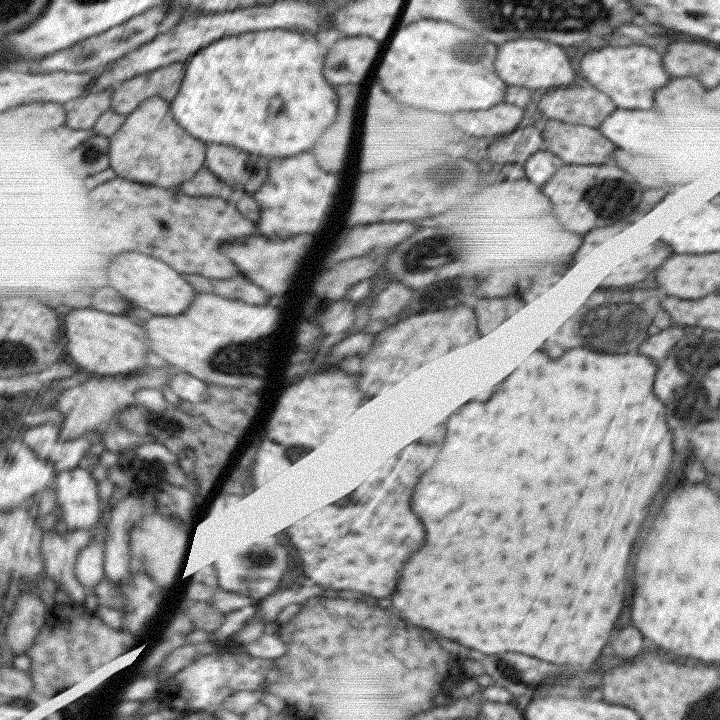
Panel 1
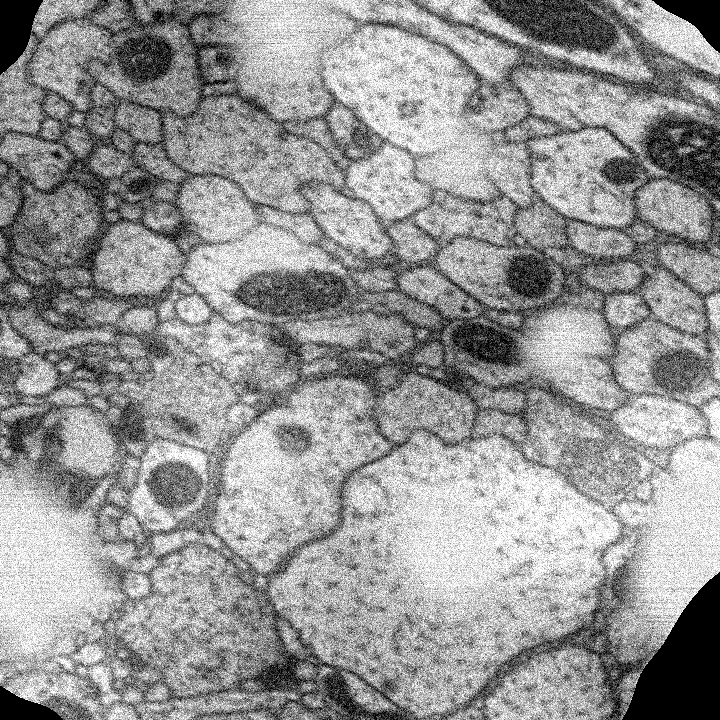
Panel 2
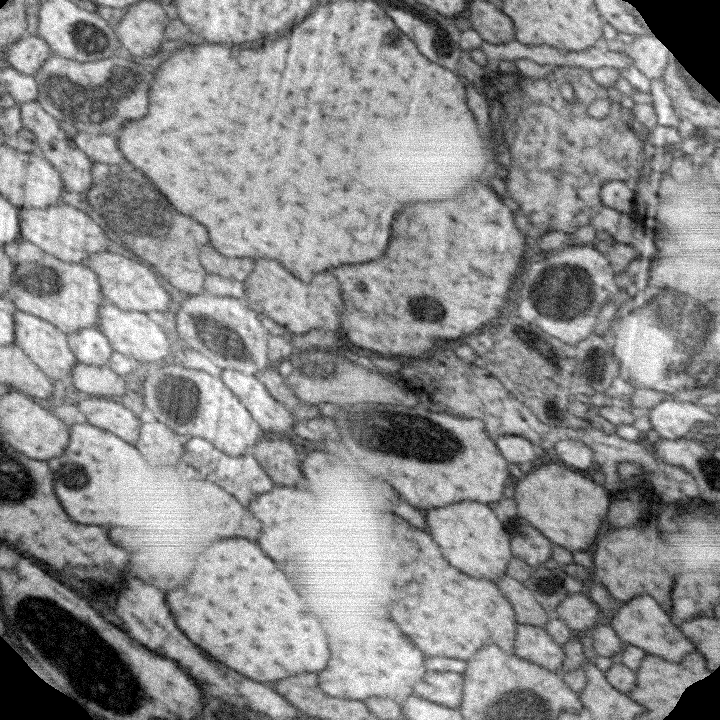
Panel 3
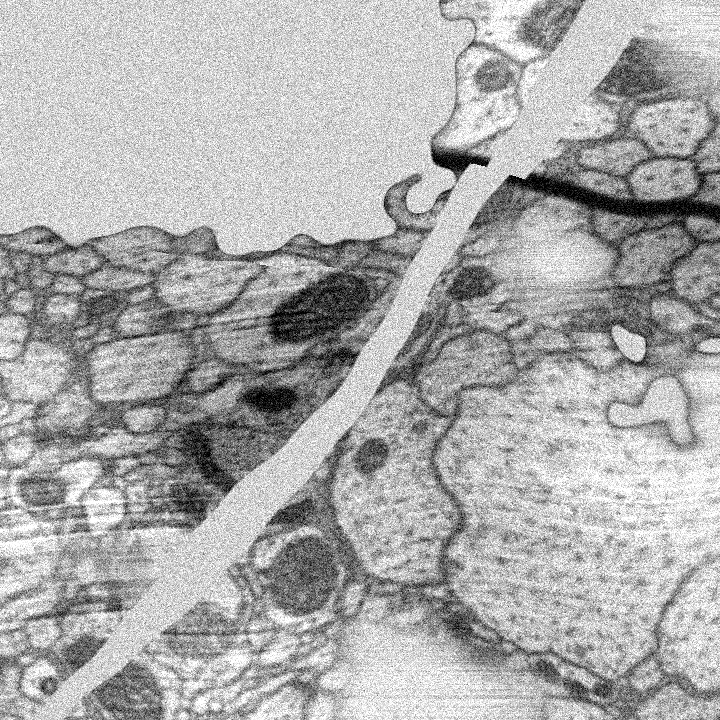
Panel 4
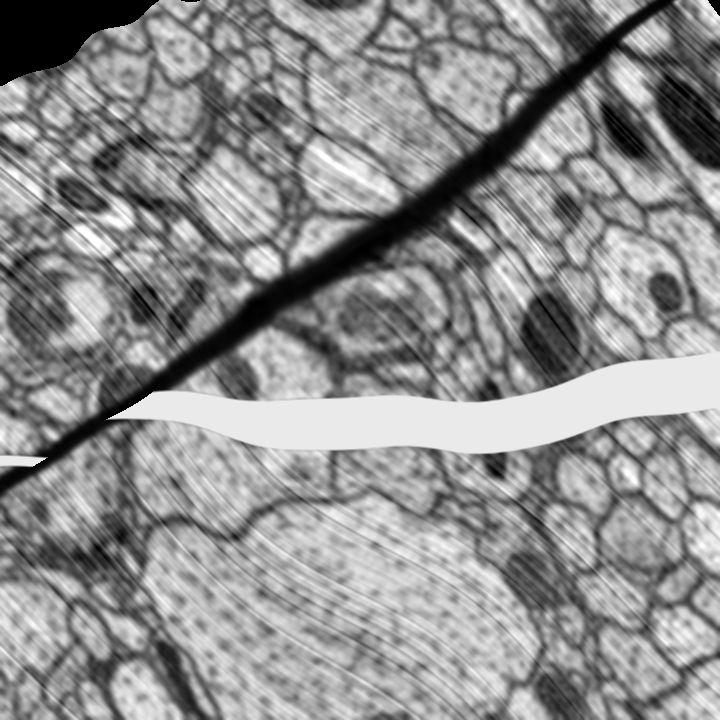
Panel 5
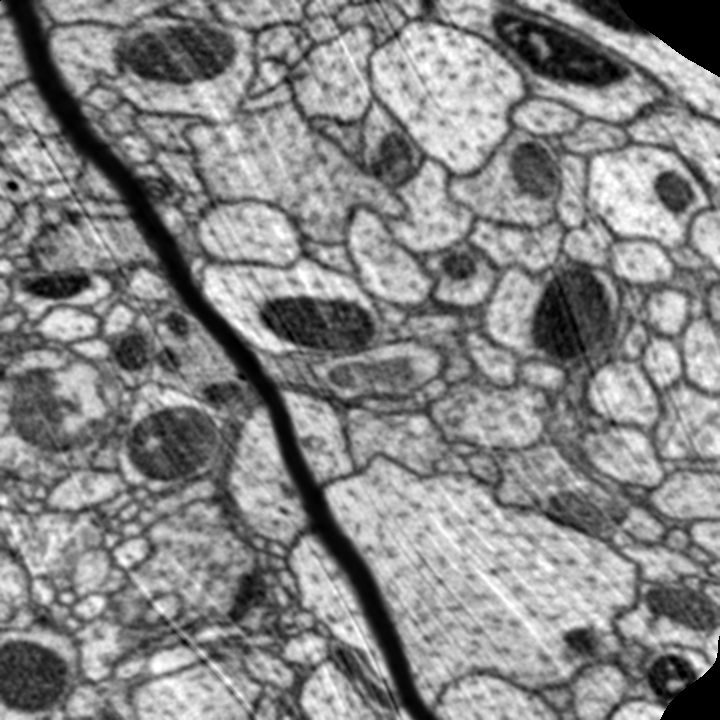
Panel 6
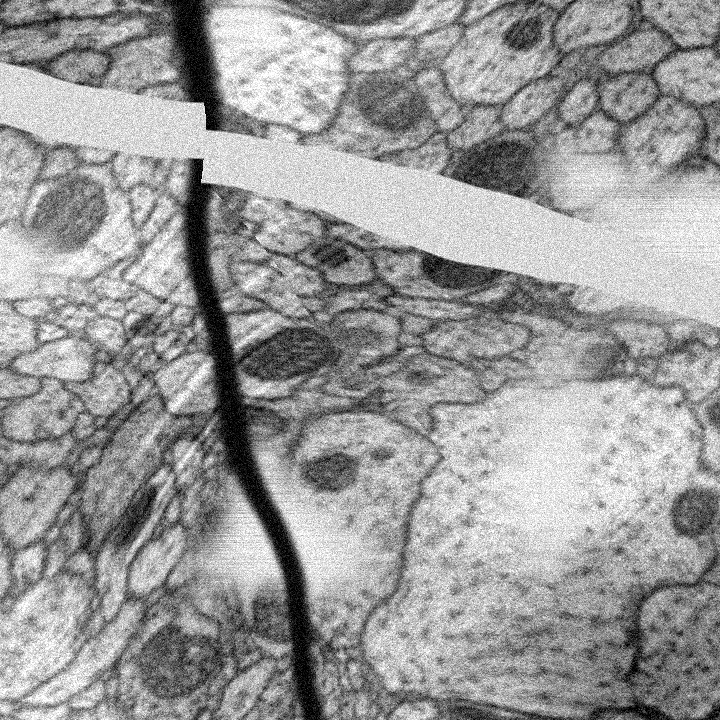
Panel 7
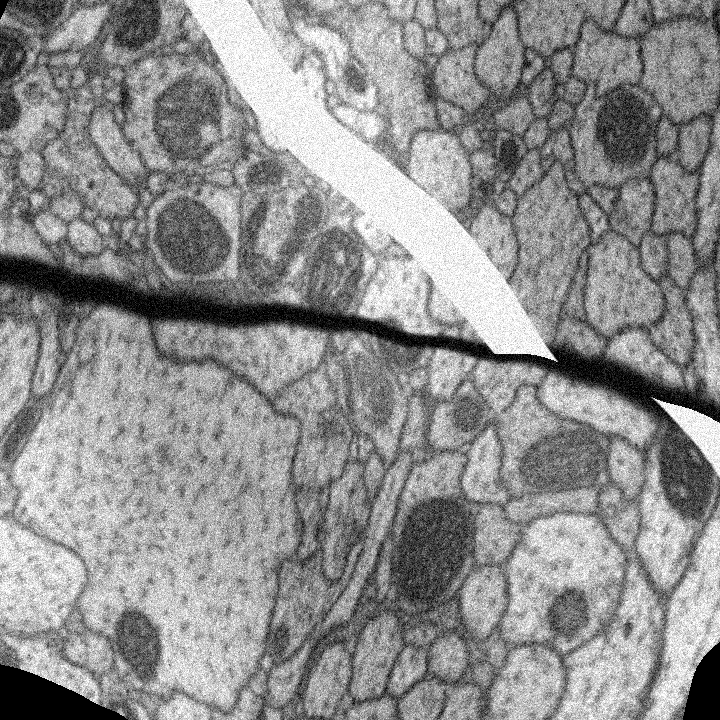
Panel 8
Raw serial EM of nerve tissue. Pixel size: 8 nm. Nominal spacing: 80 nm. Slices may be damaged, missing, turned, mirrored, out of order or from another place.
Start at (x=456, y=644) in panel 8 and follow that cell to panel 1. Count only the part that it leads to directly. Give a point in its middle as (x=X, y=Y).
(x=515, y=148)

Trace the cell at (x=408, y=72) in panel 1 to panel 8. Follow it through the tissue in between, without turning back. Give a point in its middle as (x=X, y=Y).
(x=565, y=576)

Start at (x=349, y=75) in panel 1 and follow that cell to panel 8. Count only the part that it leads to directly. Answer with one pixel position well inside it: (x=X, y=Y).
(x=625, y=463)

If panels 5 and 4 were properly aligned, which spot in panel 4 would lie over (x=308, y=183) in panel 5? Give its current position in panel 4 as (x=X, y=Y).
(x=197, y=304)

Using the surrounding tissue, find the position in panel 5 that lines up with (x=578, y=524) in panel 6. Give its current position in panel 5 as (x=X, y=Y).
(x=525, y=591)

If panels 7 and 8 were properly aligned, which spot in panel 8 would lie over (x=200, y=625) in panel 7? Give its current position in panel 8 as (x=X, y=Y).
(x=206, y=145)

